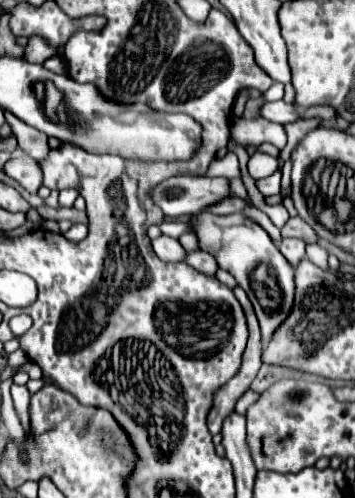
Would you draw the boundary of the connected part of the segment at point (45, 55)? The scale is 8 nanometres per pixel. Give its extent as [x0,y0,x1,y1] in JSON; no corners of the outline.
[22,36,58,64]

